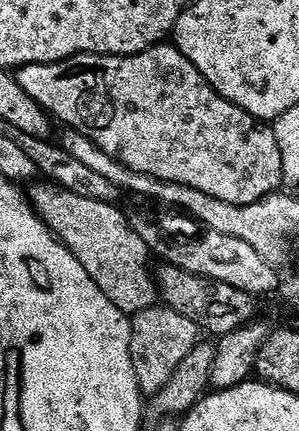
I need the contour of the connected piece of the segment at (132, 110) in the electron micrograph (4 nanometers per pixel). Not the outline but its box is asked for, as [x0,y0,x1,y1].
[17,44,283,206]

